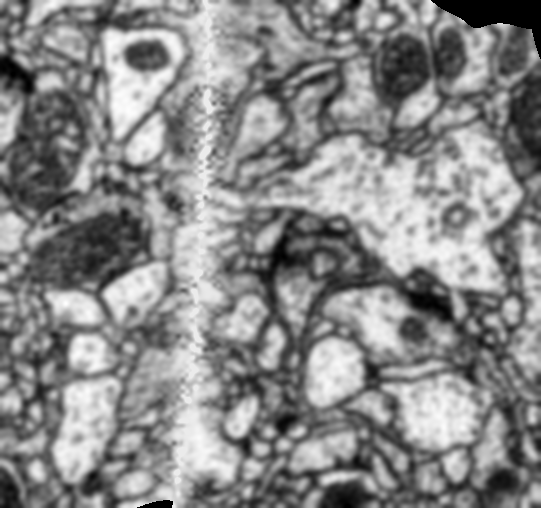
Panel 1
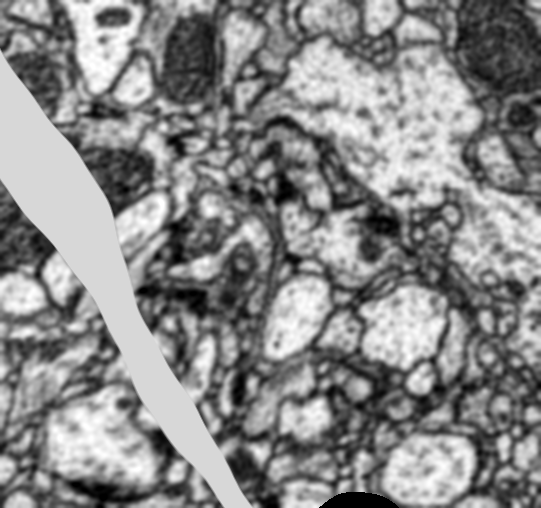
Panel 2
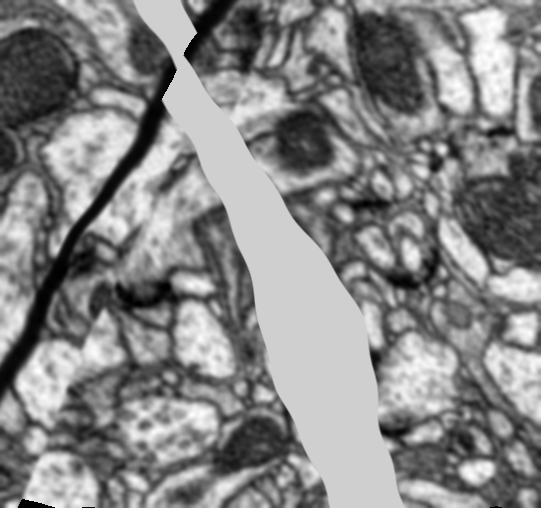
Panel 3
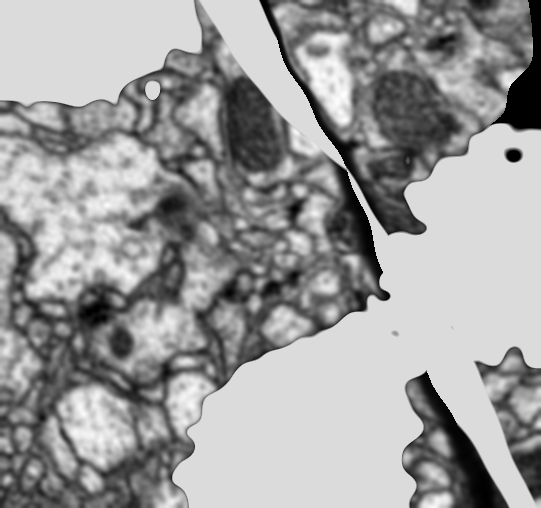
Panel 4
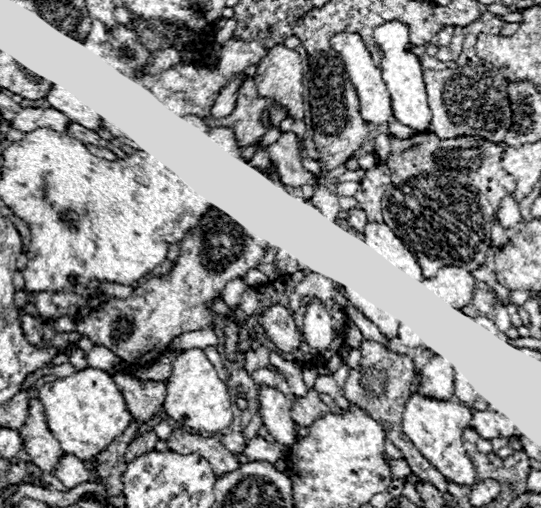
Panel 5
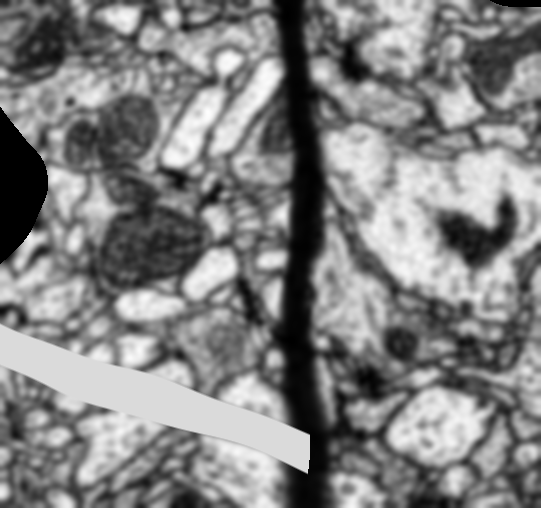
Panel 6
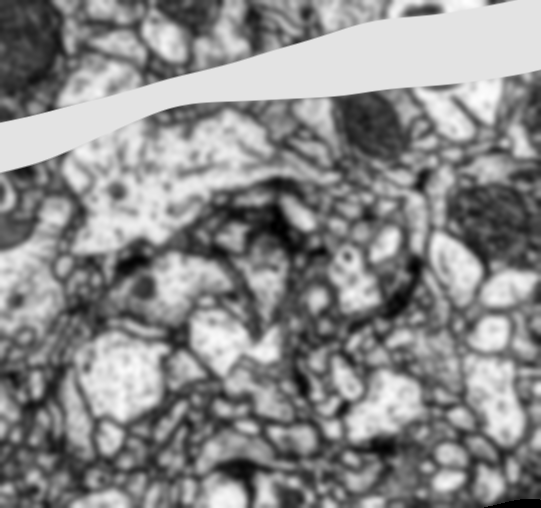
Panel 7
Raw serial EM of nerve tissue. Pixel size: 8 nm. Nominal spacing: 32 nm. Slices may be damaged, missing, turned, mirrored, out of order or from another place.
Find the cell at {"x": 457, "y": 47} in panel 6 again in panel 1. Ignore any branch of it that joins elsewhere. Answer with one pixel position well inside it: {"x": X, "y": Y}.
{"x": 427, "y": 12}

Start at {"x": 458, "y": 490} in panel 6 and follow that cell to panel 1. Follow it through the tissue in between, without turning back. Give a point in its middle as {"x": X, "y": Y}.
{"x": 455, "y": 466}

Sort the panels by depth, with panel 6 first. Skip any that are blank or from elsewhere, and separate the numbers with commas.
6, 5, 3, 4, 2, 7, 1

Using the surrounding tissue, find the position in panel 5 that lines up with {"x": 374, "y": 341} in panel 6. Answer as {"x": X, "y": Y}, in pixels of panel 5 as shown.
{"x": 148, "y": 326}

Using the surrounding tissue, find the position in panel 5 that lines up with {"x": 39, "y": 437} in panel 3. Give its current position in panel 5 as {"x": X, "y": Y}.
{"x": 75, "y": 468}

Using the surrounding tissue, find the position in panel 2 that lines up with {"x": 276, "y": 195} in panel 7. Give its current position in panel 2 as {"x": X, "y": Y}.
{"x": 282, "y": 142}

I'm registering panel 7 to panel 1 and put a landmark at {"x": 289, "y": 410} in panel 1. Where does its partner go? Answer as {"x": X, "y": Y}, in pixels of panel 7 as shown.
{"x": 298, "y": 372}

